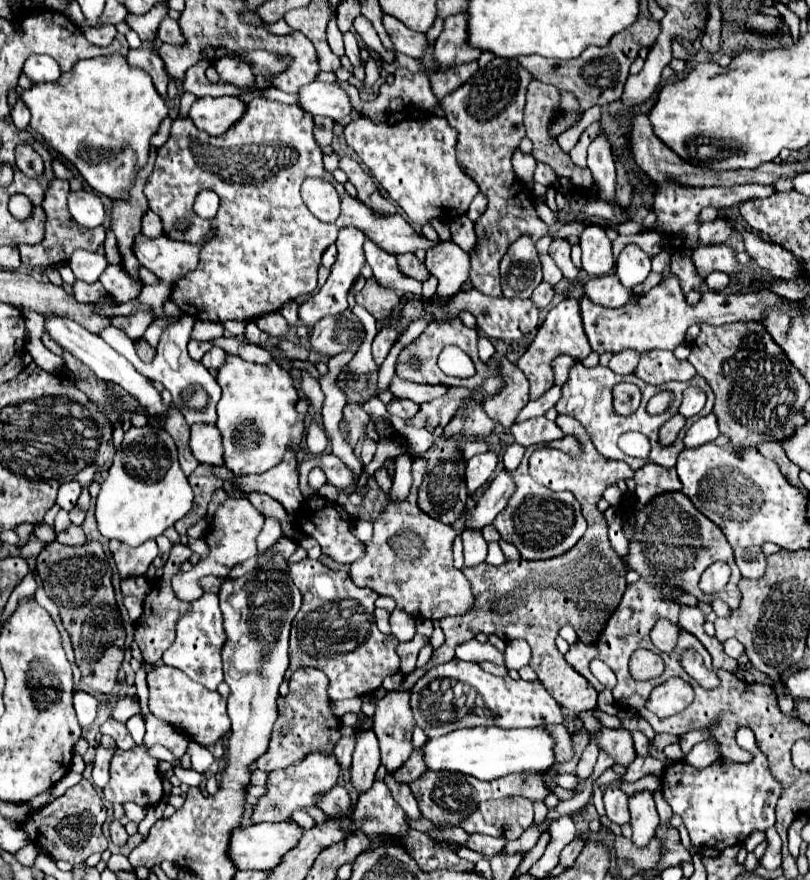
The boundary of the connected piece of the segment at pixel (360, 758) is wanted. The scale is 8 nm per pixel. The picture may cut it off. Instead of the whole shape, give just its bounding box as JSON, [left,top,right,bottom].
[341,726,379,792]

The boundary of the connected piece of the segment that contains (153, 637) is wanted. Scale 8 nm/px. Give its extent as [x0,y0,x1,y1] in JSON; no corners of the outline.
[135,580,189,664]

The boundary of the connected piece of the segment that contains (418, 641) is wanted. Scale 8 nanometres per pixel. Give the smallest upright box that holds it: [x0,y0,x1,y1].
[397,634,429,674]

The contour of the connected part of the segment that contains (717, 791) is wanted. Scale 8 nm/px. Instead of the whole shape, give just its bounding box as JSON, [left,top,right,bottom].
[663,728,785,850]

